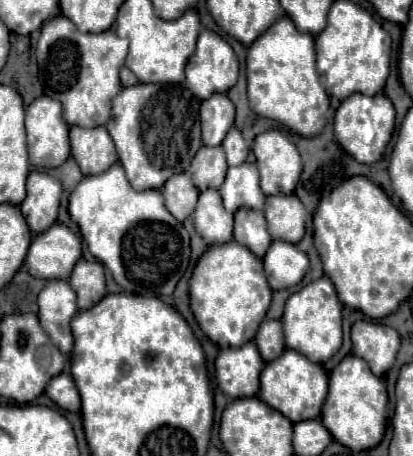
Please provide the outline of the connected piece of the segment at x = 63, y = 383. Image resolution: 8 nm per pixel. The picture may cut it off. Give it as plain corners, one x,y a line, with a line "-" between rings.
61,373
61,375
53,377
49,387
45,389
45,395
55,405
59,405
61,409
67,409
67,411
73,411
73,413
77,413
81,409
79,391
77,391
77,387
75,387
75,383
73,383
69,373

